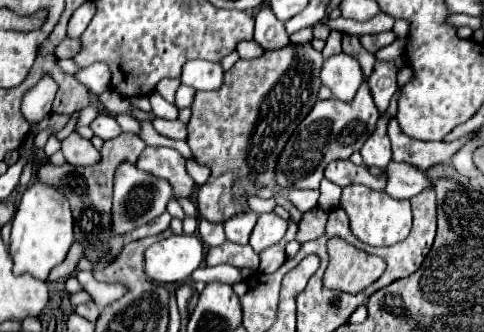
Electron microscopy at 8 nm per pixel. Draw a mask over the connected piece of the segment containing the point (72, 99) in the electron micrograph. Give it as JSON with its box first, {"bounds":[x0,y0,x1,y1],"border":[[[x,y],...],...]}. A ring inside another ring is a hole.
{"bounds":[52,73,90,113],"border":[[[62,73],[62,88],[59,88],[52,104],[52,111],[57,113],[74,113],[90,105],[90,91],[78,83],[72,75]]]}

